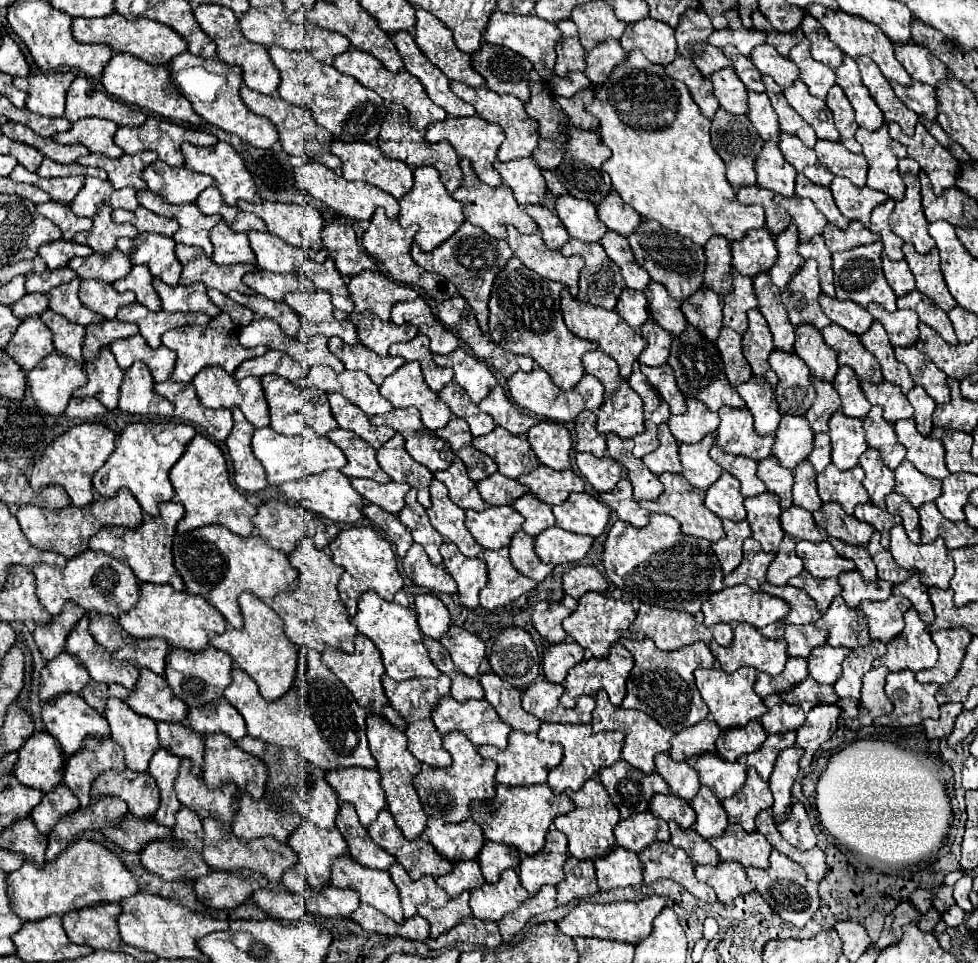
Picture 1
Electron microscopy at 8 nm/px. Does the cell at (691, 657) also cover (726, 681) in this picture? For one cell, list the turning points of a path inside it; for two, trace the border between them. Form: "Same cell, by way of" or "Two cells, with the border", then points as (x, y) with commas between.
Two cells, with the border (710, 718), (709, 708), (706, 706), (696, 686), (693, 673), (697, 669), (712, 669), (717, 666)

